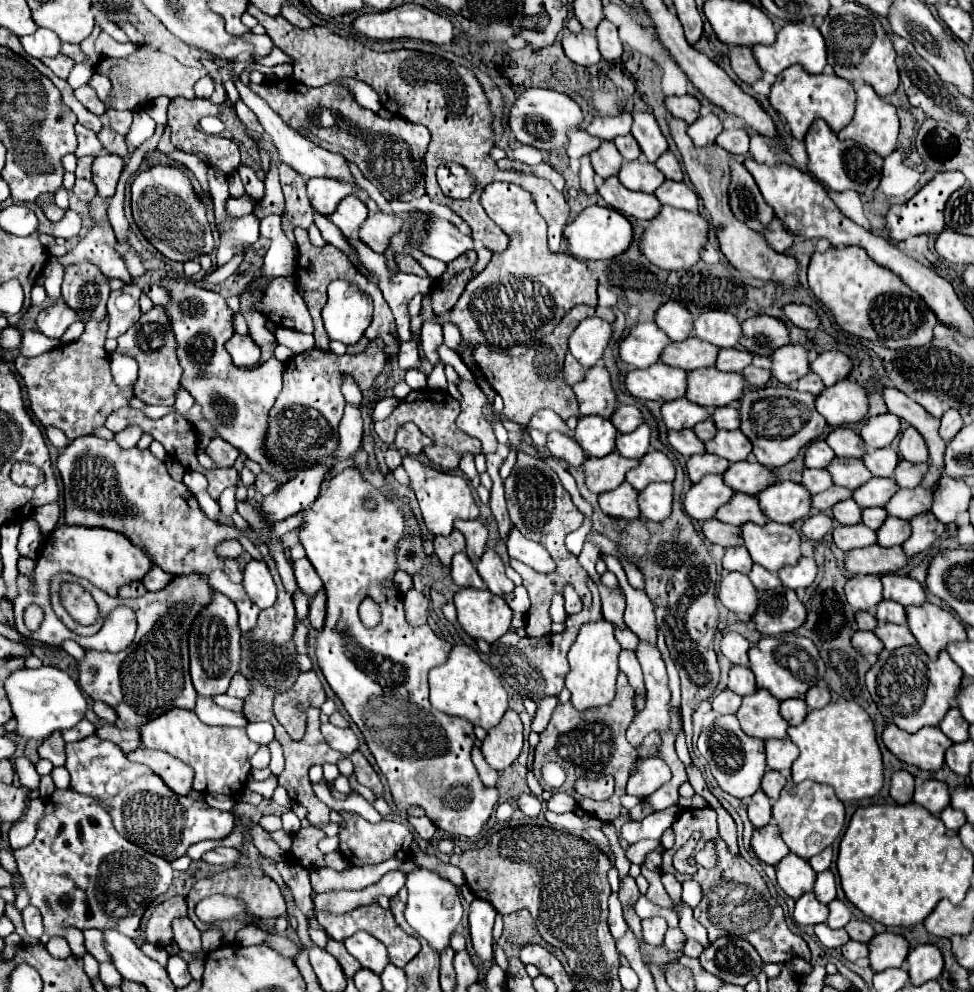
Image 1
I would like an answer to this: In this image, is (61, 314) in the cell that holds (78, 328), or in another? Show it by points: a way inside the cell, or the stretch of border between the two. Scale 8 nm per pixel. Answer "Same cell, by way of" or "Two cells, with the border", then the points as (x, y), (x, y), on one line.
Two cells, with the border (61, 339), (64, 335), (64, 332), (66, 332), (66, 330), (68, 329), (68, 326), (70, 326), (70, 324), (76, 323), (80, 319)

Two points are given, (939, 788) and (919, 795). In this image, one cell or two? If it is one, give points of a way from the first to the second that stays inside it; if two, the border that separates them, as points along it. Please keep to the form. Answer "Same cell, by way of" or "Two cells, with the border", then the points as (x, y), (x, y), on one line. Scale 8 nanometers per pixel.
Same cell, by way of (932, 784)

